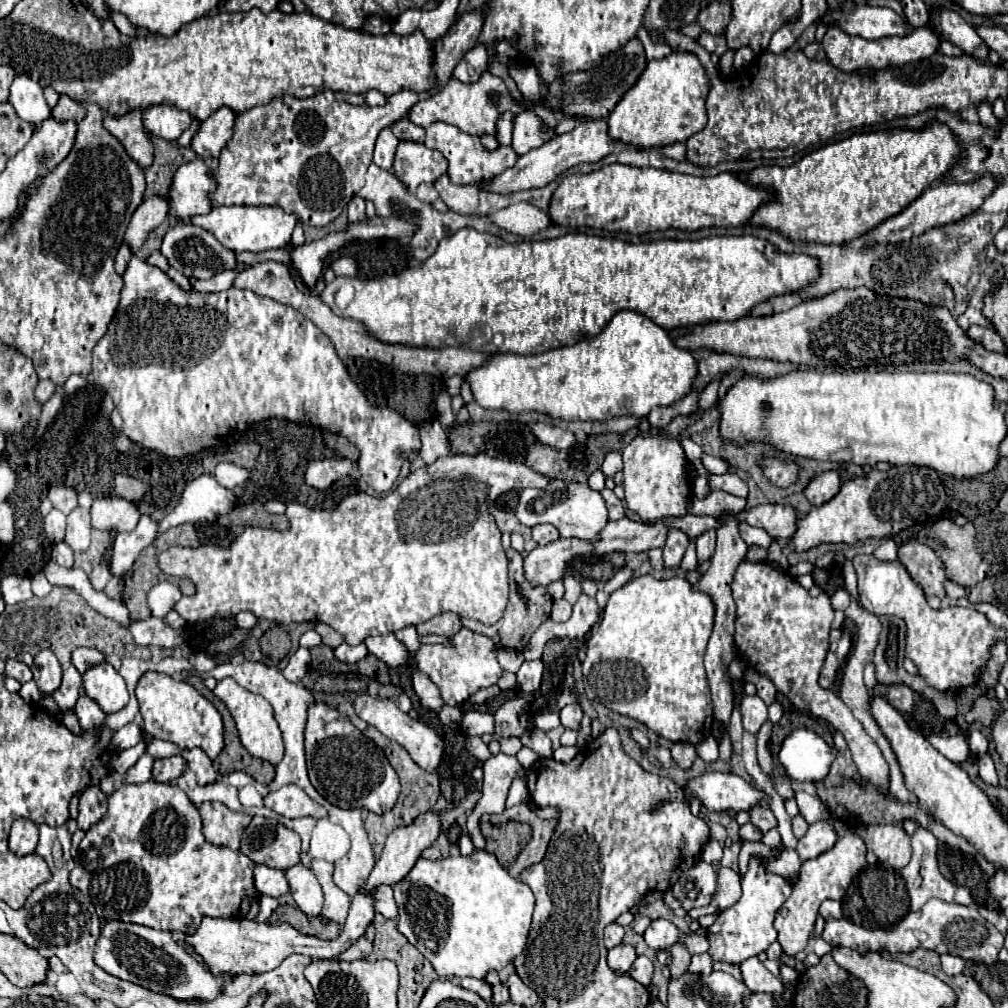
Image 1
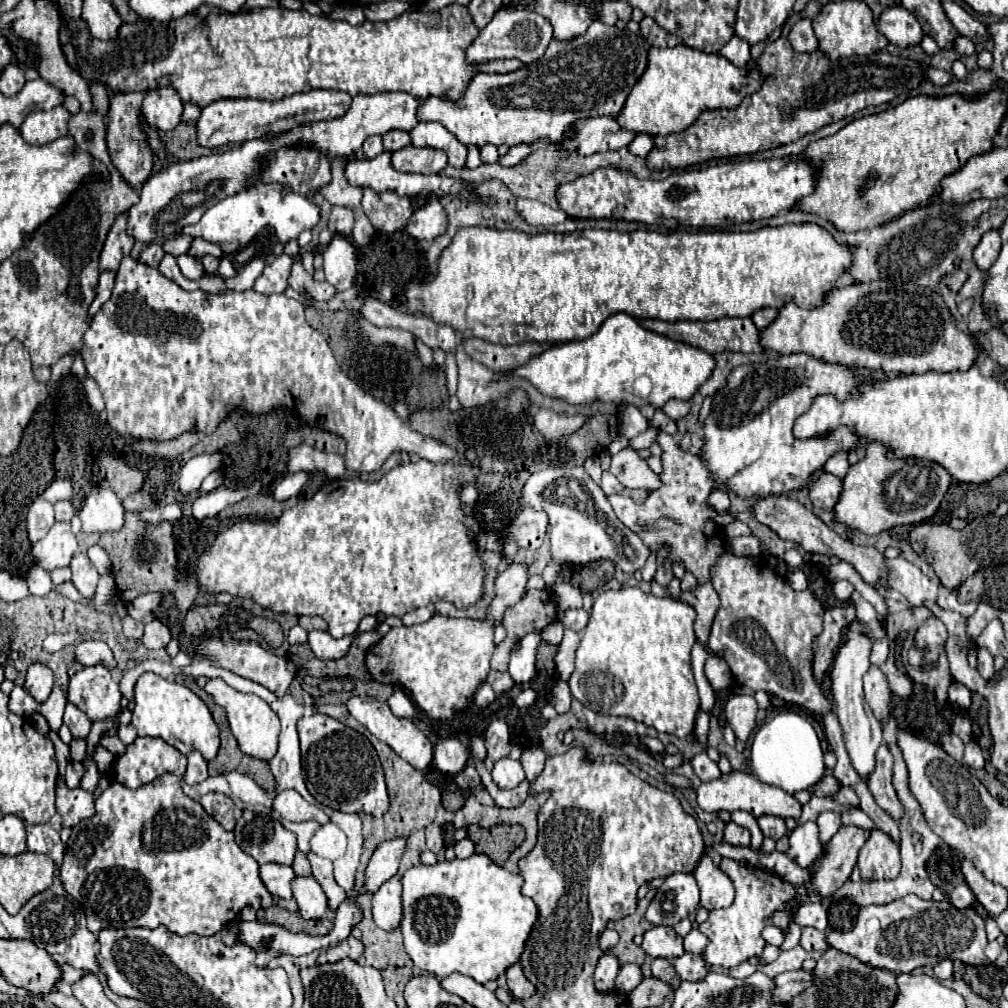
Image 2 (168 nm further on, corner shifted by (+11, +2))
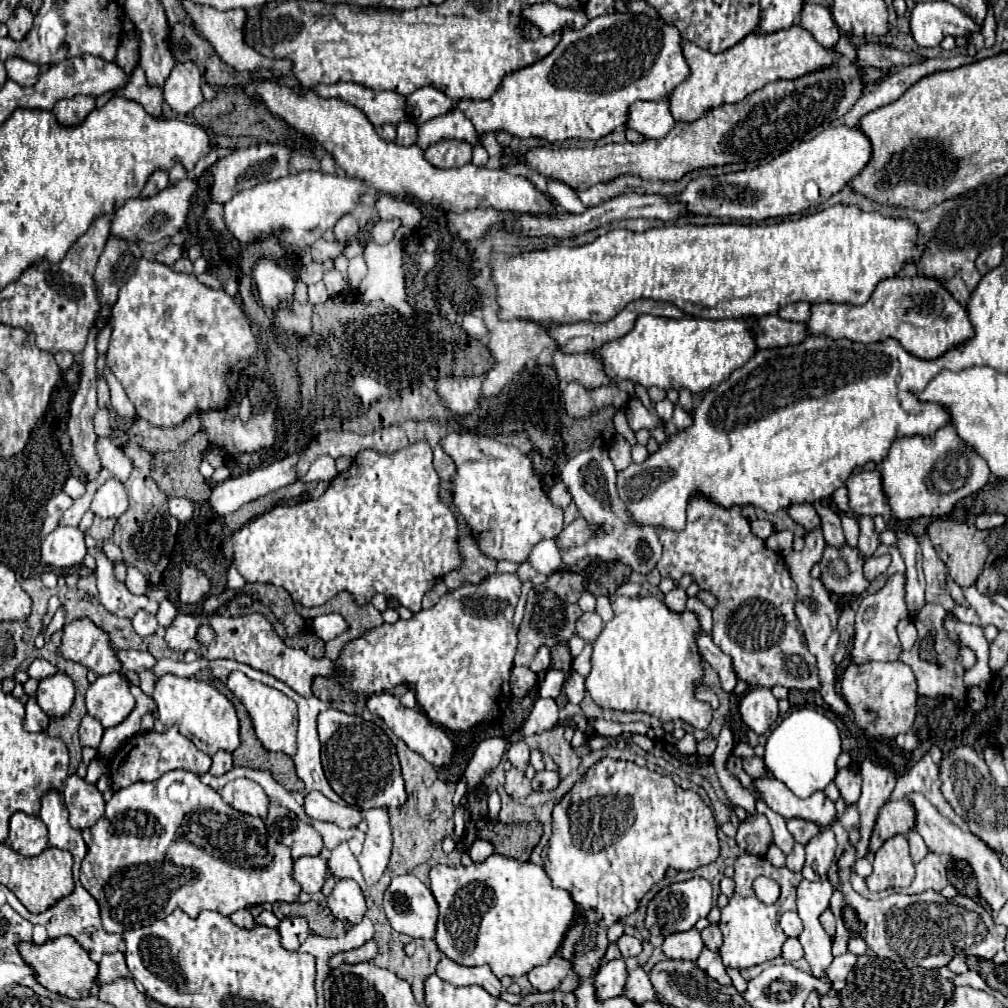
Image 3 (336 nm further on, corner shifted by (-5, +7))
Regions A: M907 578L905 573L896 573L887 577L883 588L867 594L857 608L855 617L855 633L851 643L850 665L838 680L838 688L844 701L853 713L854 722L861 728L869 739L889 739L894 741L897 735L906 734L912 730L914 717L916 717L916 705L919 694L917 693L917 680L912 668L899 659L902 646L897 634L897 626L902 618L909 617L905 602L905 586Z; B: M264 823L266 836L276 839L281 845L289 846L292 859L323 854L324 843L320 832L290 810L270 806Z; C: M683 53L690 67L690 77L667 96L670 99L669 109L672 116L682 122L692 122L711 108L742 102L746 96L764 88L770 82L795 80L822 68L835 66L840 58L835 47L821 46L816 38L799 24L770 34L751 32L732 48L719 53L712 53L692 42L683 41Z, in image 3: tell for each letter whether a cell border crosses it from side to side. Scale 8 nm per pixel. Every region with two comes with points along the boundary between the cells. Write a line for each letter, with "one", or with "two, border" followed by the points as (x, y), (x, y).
A: two, border (898, 659), (875, 660), (852, 662)
B: one
C: one

